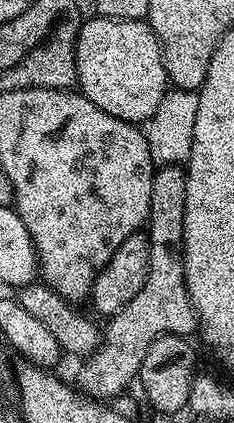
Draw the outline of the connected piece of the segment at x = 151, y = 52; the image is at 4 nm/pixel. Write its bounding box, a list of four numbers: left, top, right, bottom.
[75,17,169,124]

